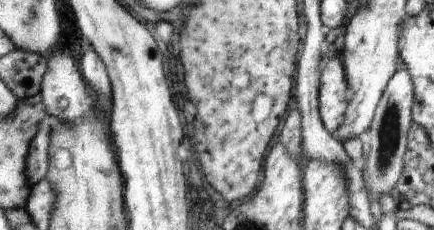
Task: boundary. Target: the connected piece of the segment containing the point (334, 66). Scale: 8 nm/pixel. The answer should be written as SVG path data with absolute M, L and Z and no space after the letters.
M337 58L323 64L319 78L318 110L324 128L334 134L344 122L348 106L348 85L345 70Z

